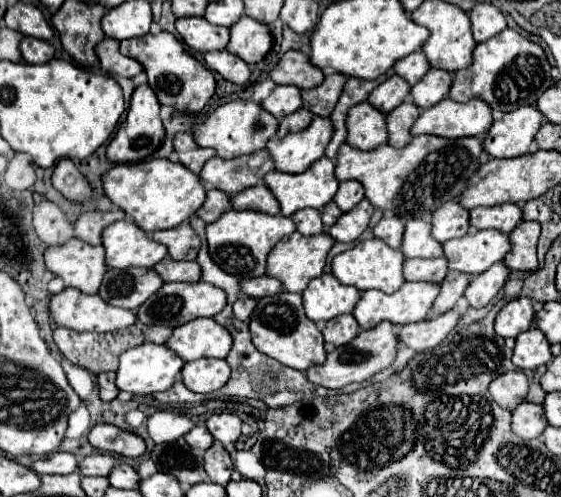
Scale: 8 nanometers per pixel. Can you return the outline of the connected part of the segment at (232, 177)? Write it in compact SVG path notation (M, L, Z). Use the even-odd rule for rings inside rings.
M261 149L259 153L251 153L247 157L235 157L231 161L211 157L205 163L199 177L207 187L235 195L243 189L259 185L271 169L273 169L271 155L267 153L267 149Z

